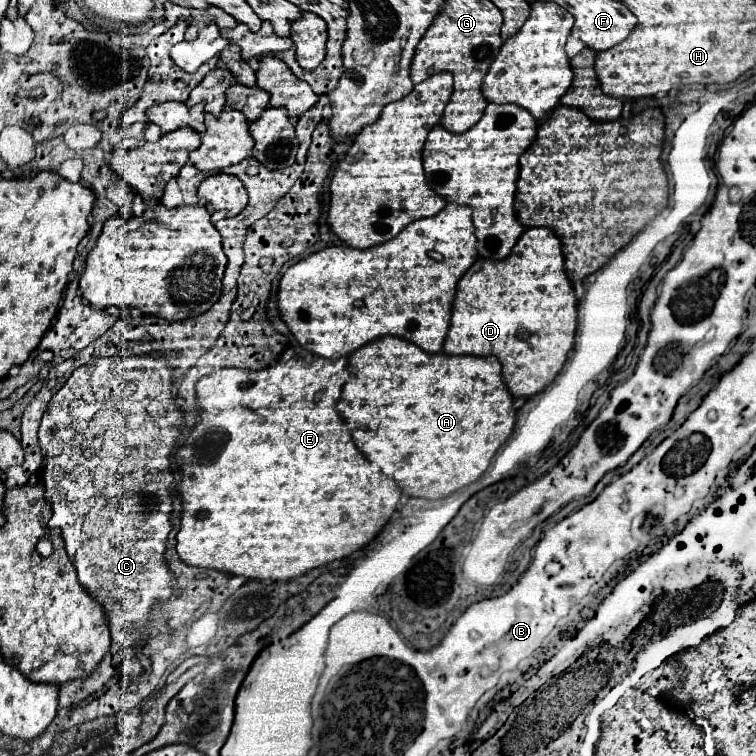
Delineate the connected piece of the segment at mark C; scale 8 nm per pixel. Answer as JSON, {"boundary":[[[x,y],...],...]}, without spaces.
{"boundary":[[[160,351],[152,353],[152,355],[140,355],[140,357],[128,357],[128,359],[122,359],[122,357],[94,359],[90,365],[78,367],[72,373],[72,377],[66,381],[66,385],[52,397],[52,401],[48,403],[48,409],[42,417],[40,431],[38,431],[38,441],[40,441],[42,453],[44,453],[42,479],[44,479],[44,487],[46,487],[46,501],[52,505],[52,511],[54,511],[47,529],[52,530],[53,527],[62,529],[62,535],[66,541],[66,551],[78,571],[78,581],[104,605],[106,611],[112,609],[112,601],[118,601],[126,611],[126,625],[134,625],[136,629],[140,629],[148,623],[152,605],[156,601],[168,601],[176,587],[174,573],[168,569],[168,565],[164,561],[164,543],[172,529],[170,527],[170,511],[172,511],[170,487],[174,483],[174,475],[172,475],[172,471],[168,471],[168,463],[170,463],[170,453],[174,449],[174,443],[184,429],[184,415],[174,405],[176,397],[172,395],[174,393],[172,373],[174,373],[174,369],[166,365],[166,357]]]}

